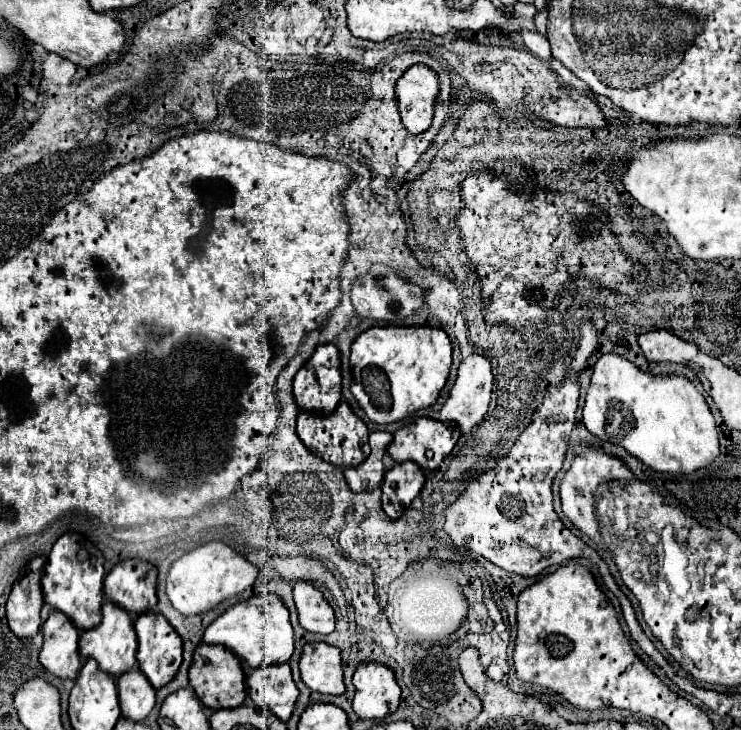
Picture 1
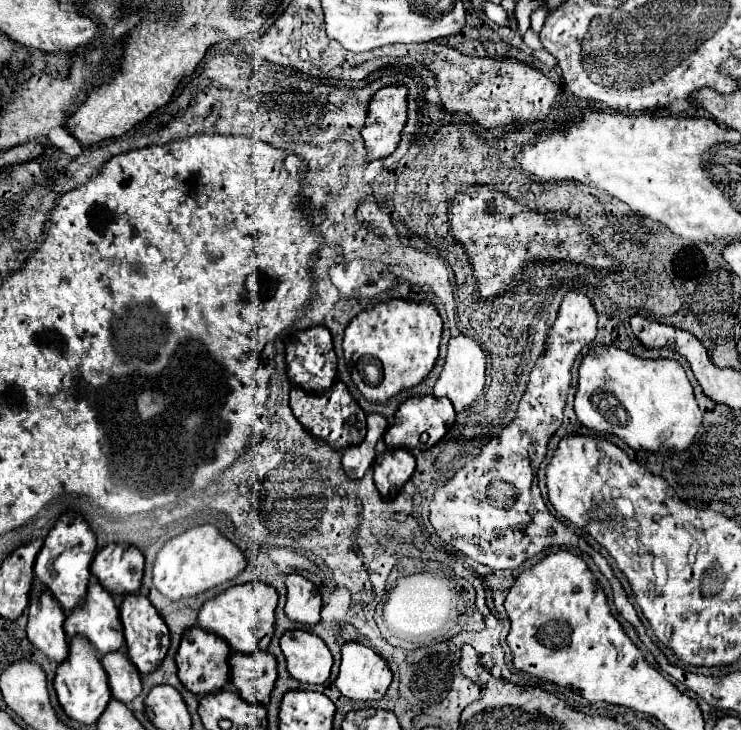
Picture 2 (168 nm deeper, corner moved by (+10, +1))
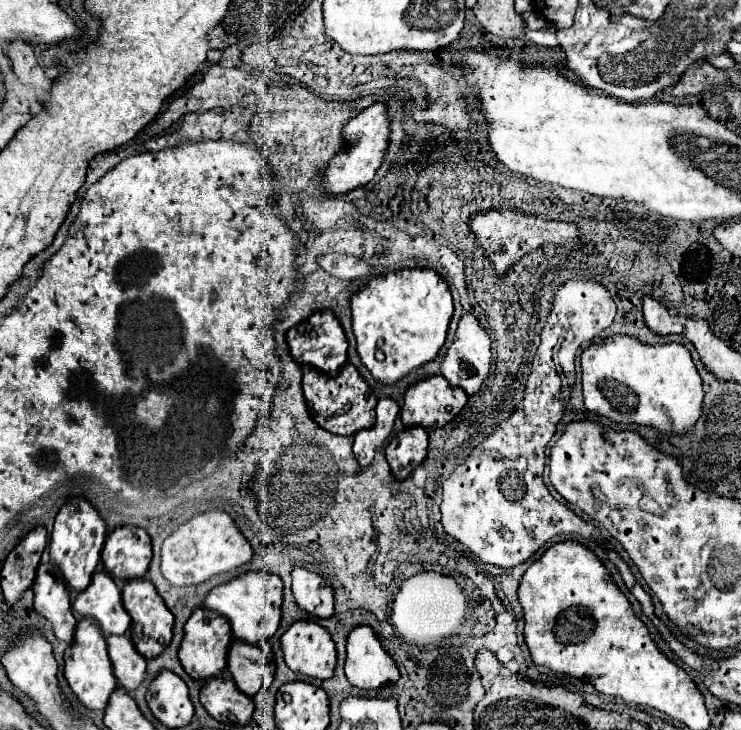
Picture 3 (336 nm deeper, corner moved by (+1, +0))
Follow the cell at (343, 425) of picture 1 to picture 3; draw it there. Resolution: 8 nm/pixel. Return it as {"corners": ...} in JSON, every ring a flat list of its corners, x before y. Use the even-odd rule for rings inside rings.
{"corners":[[345,363,345,367,341,367,337,377,327,377,327,375,321,375,313,367,303,367,303,393,305,393,311,419,319,427,331,433,351,437,357,431,373,427,375,423,377,397,351,363]]}

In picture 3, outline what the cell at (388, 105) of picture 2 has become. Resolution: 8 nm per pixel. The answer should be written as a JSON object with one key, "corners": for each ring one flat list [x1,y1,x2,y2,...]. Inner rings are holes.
{"corners":[[373,103,371,107,361,111,357,117,353,117,343,129,343,137,347,141,345,151,339,153,331,161,329,169,325,171,327,191,331,195,339,195,369,183,375,177,377,169,383,165,383,159,389,147,389,135,391,135,391,117,387,113,387,103]]}

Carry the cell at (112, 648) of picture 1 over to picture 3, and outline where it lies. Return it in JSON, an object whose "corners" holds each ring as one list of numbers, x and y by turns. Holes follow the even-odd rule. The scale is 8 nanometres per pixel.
{"corners":[[97,571,91,577,89,587,77,595,73,609,81,617,93,619,105,637,125,635,131,627,129,613,121,601,121,591,115,585,113,577,105,571]]}

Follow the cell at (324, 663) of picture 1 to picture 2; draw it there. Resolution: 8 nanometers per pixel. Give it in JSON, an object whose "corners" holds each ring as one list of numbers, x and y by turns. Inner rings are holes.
{"corners":[[286,630,280,638,280,648,292,678,308,684,324,684,328,680,332,654,320,636,310,630]]}

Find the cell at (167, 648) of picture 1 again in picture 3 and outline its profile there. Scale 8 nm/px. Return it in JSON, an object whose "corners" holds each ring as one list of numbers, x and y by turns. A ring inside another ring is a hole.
{"corners":[[137,579,137,581,129,581,123,589,123,605,127,609,127,613,131,615,133,619,133,627,139,625,143,635,147,637,141,639,141,635,135,633,135,629,131,629,131,637,133,637,133,643,135,643,135,649,145,657,145,659,153,659,157,655,161,655,161,651,165,651,165,647,169,647,171,639,173,639,173,615,171,611,165,607,163,599,159,597,157,589,153,587,151,581,147,579]]}

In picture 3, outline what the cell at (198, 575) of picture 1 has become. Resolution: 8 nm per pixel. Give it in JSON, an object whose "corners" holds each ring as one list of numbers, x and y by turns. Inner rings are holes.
{"corners":[[207,511,195,515,165,539,161,547,161,573,175,587,187,587,203,583,215,575,233,571,249,563,251,557,253,549,235,527,233,519,223,511]]}

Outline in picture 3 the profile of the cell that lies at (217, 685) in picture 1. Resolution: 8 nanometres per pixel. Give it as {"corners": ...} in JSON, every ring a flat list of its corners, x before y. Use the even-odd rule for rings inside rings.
{"corners":[[205,607,193,611,191,619,185,623,185,635,179,647,179,659,187,675,191,675,195,681,207,681,207,679,221,675,227,669,227,651,229,651,231,639,233,639,233,633,225,617]]}

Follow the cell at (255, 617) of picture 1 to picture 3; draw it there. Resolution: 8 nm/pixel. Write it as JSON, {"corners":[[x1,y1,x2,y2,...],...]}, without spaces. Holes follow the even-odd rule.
{"corners":[[249,571,225,585,213,587,205,597,203,605,211,611,217,611,229,621,235,639,241,639,243,643,249,645,257,645,261,641,269,641,279,629,281,603,283,603,283,581,275,573]]}

